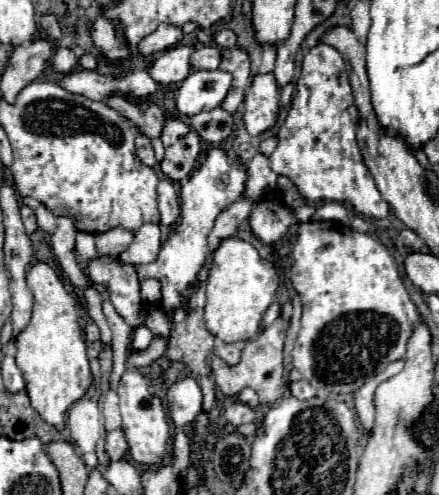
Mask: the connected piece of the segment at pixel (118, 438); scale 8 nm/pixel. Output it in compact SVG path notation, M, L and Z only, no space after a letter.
M123 430L107 432L105 454L107 454L109 460L121 460L121 458L125 458L125 454L127 454L127 440L123 436Z

